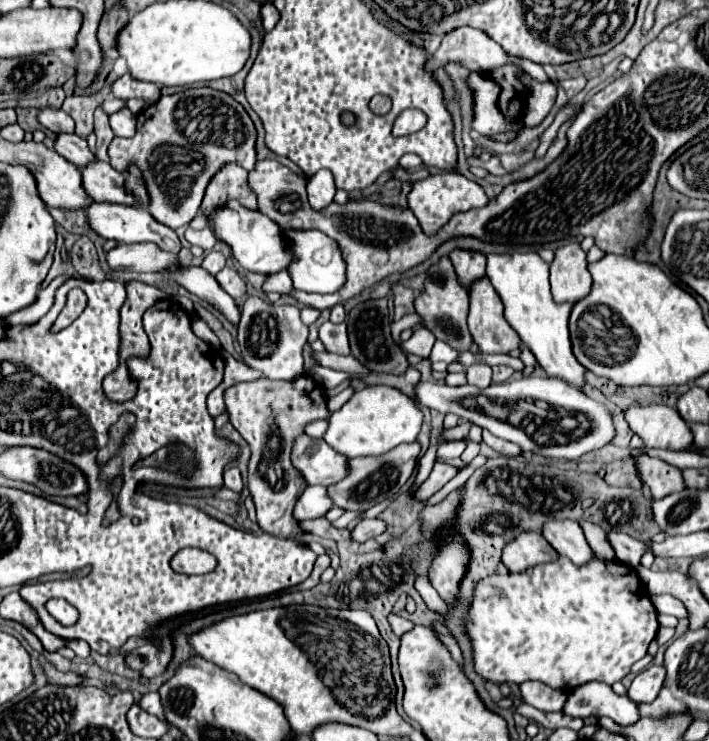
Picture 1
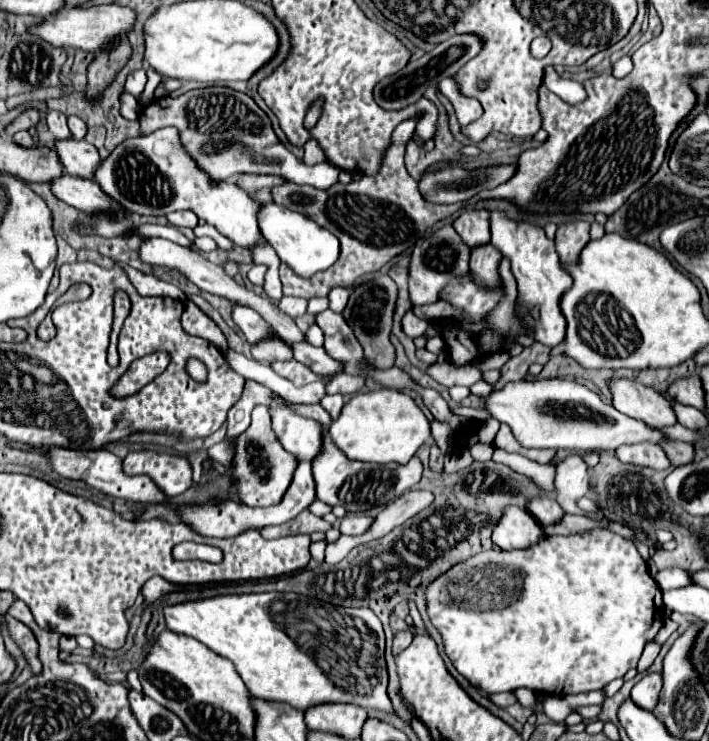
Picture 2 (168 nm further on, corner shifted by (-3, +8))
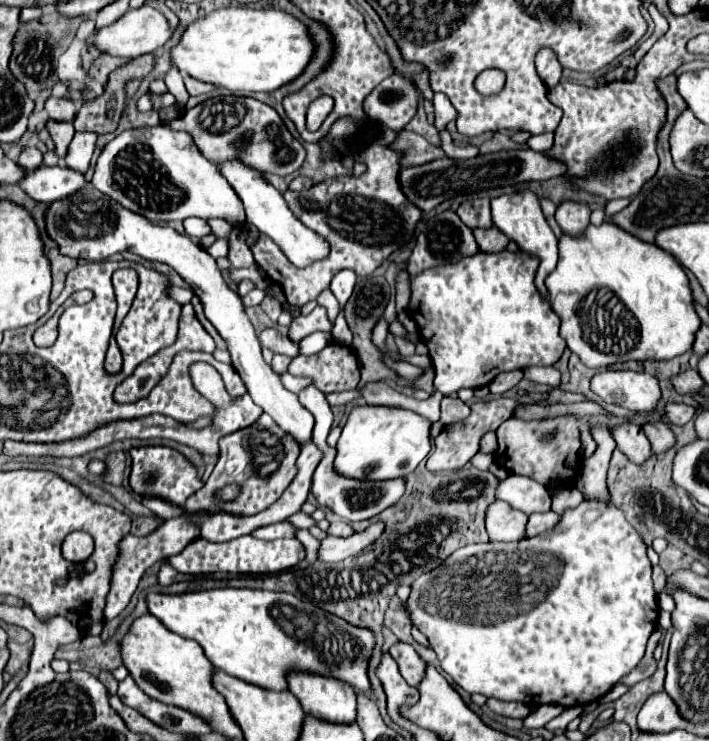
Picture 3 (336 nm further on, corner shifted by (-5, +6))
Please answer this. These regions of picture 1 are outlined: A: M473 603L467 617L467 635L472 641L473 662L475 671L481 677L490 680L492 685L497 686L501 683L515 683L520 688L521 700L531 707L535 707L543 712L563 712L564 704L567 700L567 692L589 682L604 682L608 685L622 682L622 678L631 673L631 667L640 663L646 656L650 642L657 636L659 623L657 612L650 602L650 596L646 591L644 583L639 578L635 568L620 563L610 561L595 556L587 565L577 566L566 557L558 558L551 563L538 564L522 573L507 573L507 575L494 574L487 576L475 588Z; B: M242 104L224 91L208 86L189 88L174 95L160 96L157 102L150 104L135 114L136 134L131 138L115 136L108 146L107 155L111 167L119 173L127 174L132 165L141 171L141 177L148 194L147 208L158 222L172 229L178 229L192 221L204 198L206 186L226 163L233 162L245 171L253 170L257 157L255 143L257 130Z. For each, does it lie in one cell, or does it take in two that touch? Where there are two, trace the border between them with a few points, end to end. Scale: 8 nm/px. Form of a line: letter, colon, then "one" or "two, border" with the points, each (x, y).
A: two, border (518, 685), (525, 680), (541, 681), (566, 692)
B: one

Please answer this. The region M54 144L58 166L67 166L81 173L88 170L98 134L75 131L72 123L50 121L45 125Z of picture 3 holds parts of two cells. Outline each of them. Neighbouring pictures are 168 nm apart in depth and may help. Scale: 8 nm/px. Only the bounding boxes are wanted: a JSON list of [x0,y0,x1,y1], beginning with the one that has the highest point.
[[45,121,76,166],[66,131,98,173]]

